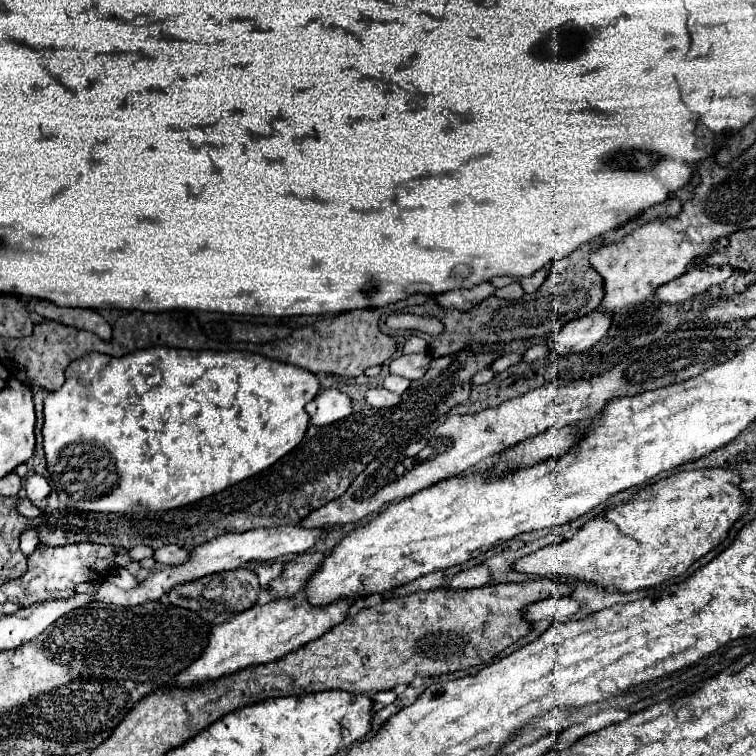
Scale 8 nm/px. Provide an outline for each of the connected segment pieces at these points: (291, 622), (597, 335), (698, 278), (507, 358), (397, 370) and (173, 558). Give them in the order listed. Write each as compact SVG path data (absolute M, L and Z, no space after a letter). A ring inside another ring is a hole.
M299 591L295 599L275 599L267 605L255 605L247 611L241 611L231 621L225 621L223 625L215 625L211 629L207 649L201 653L201 657L195 663L191 663L185 671L181 671L175 677L173 685L191 687L195 683L203 683L207 679L219 679L223 675L241 671L251 665L275 661L313 639L319 639L331 627L339 625L349 615L353 603L355 599L347 597L323 607L315 607L307 601L305 591Z
M599 311L573 319L547 339L549 351L561 357L571 353L583 353L591 349L607 333L609 325L611 325L611 315Z
M697 265L695 269L689 269L681 277L673 279L671 283L665 283L657 289L657 297L663 303L685 303L687 299L705 293L713 285L721 285L727 277L731 277L733 269L729 265L721 267L709 267L709 265Z
M511 353L511 355L503 355L503 357L495 359L495 363L491 363L491 367L489 367L489 369L491 369L493 373L501 373L501 371L509 369L511 365L515 365L519 359L521 359L521 355L517 355L517 353Z
M417 353L417 355L401 355L389 363L389 369L393 375L401 375L407 379L421 379L429 367L429 353Z
M165 545L155 551L155 559L165 565L183 565L189 559L191 551L179 545Z

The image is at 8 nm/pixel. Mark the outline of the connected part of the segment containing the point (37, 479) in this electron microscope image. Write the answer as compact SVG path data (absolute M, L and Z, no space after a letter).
M33 473L33 475L29 475L25 479L25 493L33 503L43 501L49 495L49 491L51 491L51 487L49 487L49 483L47 483L47 479L43 475Z

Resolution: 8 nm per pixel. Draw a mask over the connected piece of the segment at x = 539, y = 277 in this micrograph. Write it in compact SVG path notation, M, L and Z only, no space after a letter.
M539 269L539 271L535 271L531 277L521 277L519 283L521 283L521 287L525 289L525 293L535 293L535 291L545 283L547 275L549 275L547 269Z

